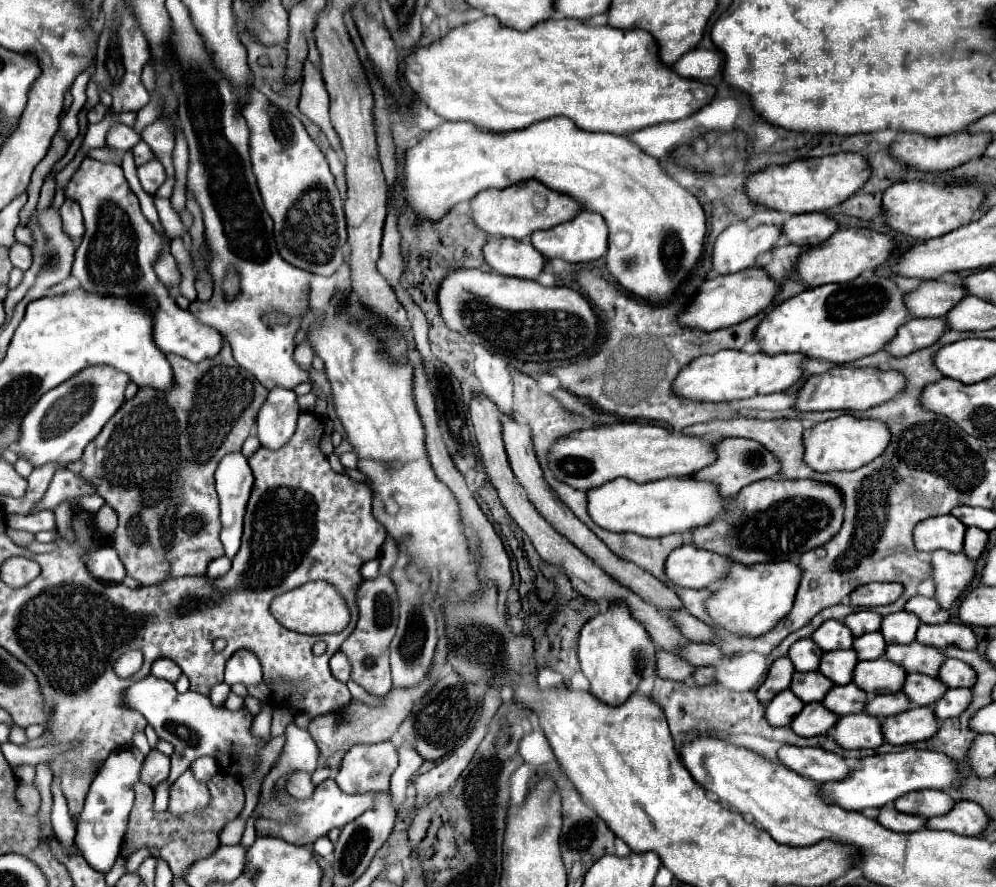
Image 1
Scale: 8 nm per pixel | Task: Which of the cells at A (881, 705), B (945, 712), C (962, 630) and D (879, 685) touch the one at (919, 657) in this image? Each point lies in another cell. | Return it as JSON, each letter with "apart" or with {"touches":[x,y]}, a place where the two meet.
{"A":"apart","B":"apart","C":{"touches":[928,644]},"D":{"touches":[895,664]}}

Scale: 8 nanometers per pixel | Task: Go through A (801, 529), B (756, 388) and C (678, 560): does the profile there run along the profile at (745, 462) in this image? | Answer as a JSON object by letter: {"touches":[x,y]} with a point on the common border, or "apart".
{"A":{"touches":[741,490]},"B":"apart","C":"apart"}

